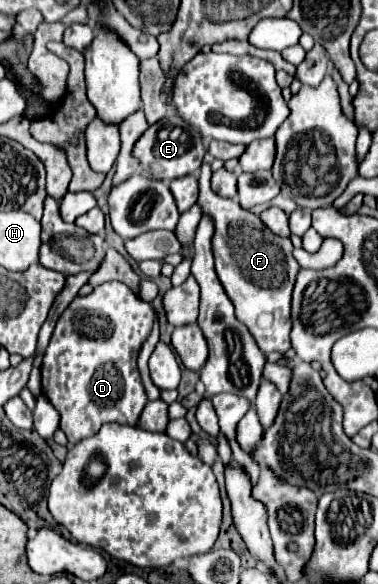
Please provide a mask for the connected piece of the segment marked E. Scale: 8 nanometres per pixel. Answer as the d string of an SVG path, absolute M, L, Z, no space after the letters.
M169 113L165 119L151 125L141 135L141 139L135 143L135 149L133 149L133 157L137 157L141 161L141 167L149 169L155 179L165 181L165 183L173 181L177 177L185 177L185 175L199 171L199 167L203 165L205 153L207 153L207 149L203 145L201 133L195 127L187 125L175 113Z

